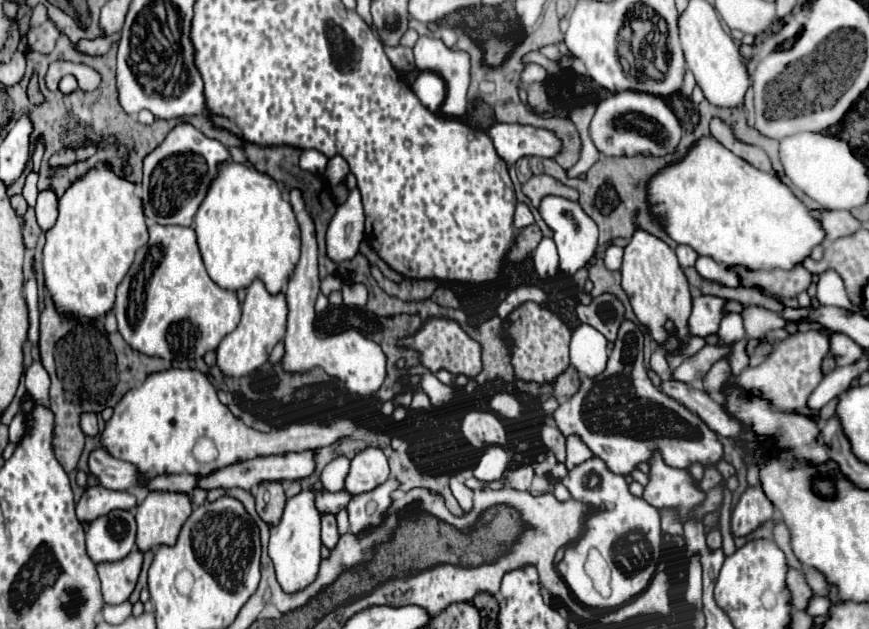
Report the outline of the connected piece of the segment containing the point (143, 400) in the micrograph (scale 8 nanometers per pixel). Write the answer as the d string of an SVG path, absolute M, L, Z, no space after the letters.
M167 369L167 371L159 371L149 375L141 387L135 387L131 391L127 391L127 395L123 395L123 399L115 405L113 409L113 417L105 423L105 429L99 433L101 439L101 447L117 457L123 459L127 463L135 463L135 467L139 467L139 471L143 471L143 475L147 475L147 479L157 477L157 475L165 475L165 473L191 473L191 475L207 475L203 471L205 465L195 463L193 459L193 445L197 441L197 437L207 435L215 441L217 449L219 449L219 457L213 465L209 465L209 469L221 469L227 467L231 463L239 463L239 459L253 459L253 457L261 457L261 455L283 455L283 453L291 453L291 451L313 451L325 445L333 445L339 437L349 435L355 429L355 421L351 419L335 419L329 425L289 425L285 429L277 429L271 433L259 433L253 427L247 427L243 423L241 417L235 417L217 397L215 387L211 385L211 381L207 379L207 375L203 375L201 371L193 371L193 369Z

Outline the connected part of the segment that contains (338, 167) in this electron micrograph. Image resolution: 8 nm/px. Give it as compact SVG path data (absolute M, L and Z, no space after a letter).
M335 155L335 157L329 159L327 169L325 169L325 179L331 185L337 185L341 179L345 179L347 173L349 173L349 165L347 165L347 161L341 155Z

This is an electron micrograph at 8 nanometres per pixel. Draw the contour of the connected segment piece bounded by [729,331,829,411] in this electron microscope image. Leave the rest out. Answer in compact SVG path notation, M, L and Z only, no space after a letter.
M817 331L807 333L793 333L781 343L775 345L773 353L759 365L759 367L747 367L739 377L733 377L729 383L739 385L745 391L753 391L765 399L771 401L771 405L779 411L795 411L803 409L807 405L807 399L811 391L821 383L821 361L829 353L827 337L823 337Z

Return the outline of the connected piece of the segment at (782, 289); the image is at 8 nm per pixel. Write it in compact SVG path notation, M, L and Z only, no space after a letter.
M799 265L793 269L775 269L775 271L751 271L747 267L729 267L739 275L741 287L761 289L777 299L793 299L799 293L807 291L811 285L811 273Z

